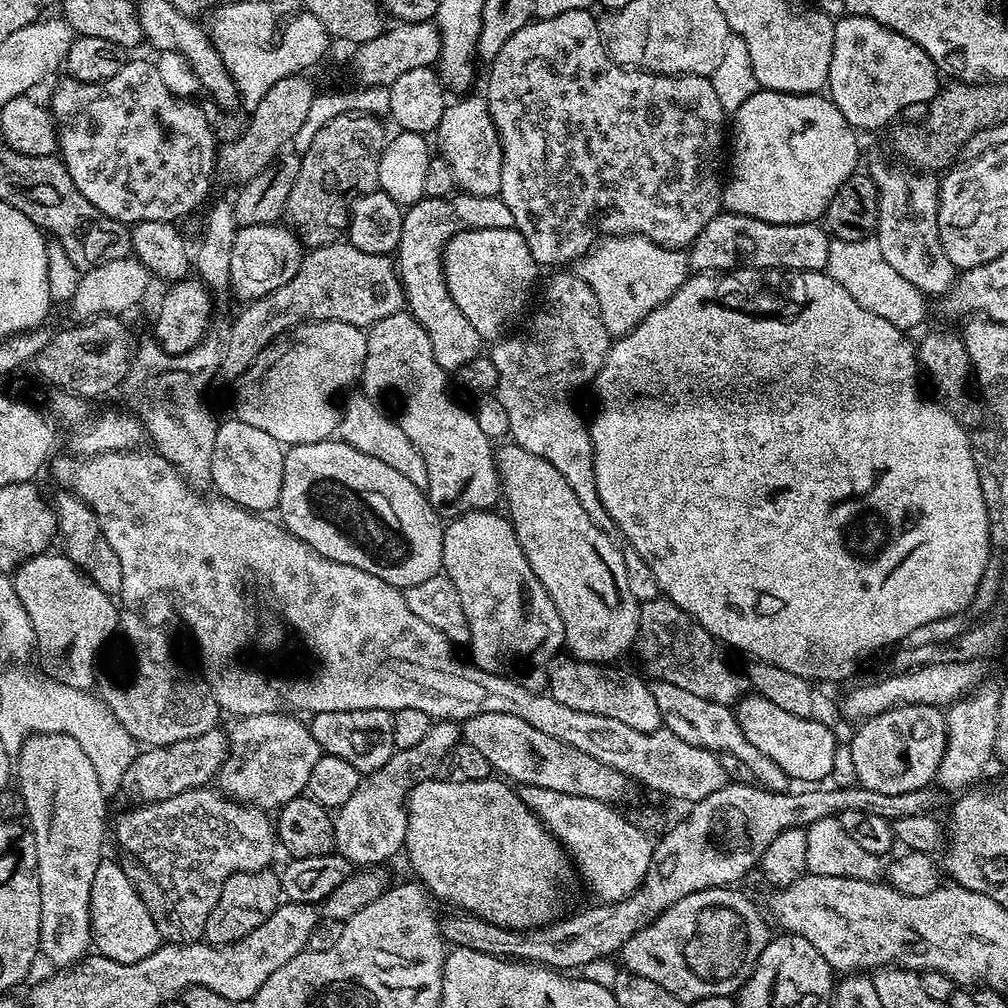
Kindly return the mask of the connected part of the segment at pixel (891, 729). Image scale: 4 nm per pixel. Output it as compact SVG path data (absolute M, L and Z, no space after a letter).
M899 704L898 707L886 710L882 714L867 717L861 724L864 725L853 734L850 741L852 761L856 767L856 779L860 786L881 794L900 795L904 791L923 788L926 782L930 781L928 779L933 779L934 757L943 753L946 743L946 716L937 705Z

